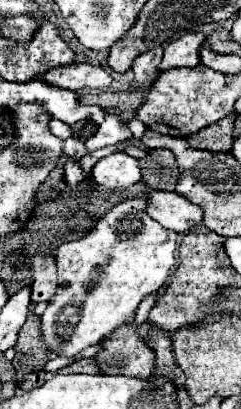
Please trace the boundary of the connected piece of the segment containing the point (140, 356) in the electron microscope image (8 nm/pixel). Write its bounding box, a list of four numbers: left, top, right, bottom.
[95,322,155,376]

